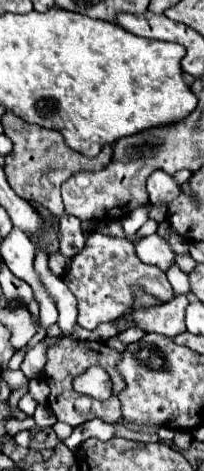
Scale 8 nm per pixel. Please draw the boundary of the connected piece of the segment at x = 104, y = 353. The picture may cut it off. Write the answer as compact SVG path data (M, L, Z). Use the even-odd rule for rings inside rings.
M47 337L45 341L51 345L47 349L47 365L45 365L45 373L43 373L45 381L51 387L51 395L47 399L47 405L53 409L57 419L71 425L71 427L77 427L77 425L91 421L91 419L97 419L97 417L107 423L119 423L121 421L121 403L119 403L117 395L125 389L125 381L117 373L117 363L121 361L121 355L115 349L111 349L107 343L99 343L99 341L71 341L69 337L61 337L61 339ZM91 365L101 365L111 375L115 395L109 401L93 401L91 397L83 397L73 391L71 381Z

